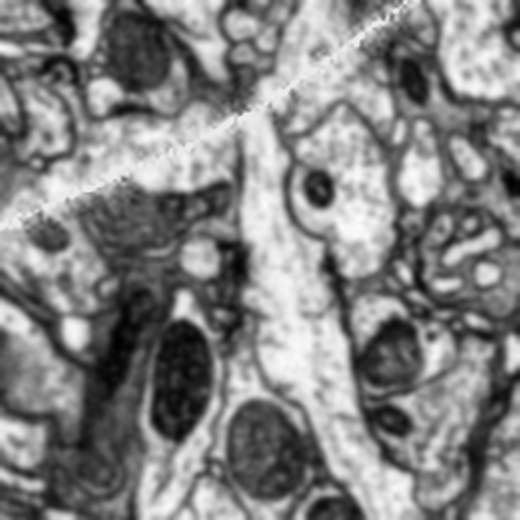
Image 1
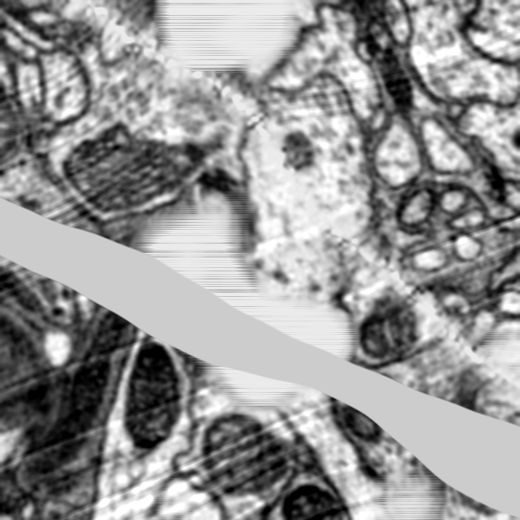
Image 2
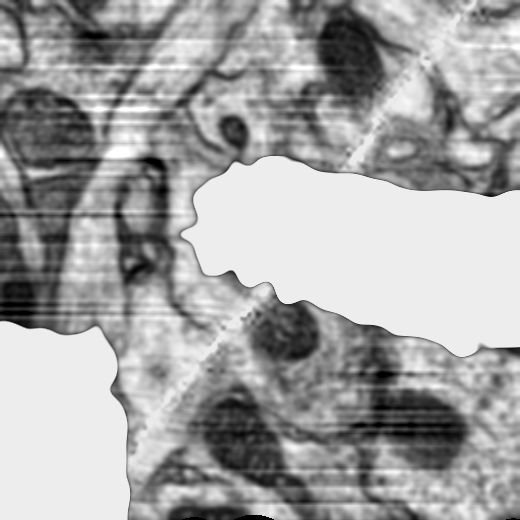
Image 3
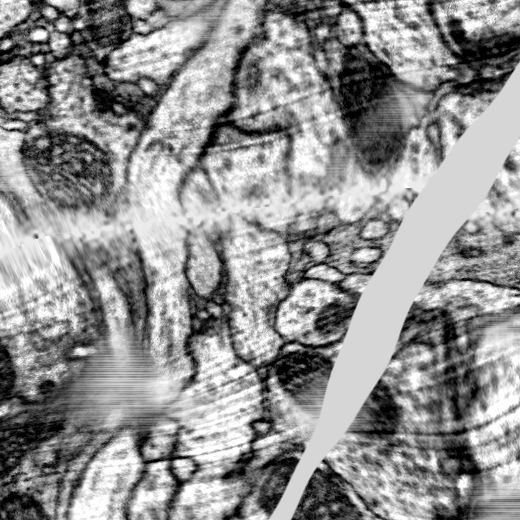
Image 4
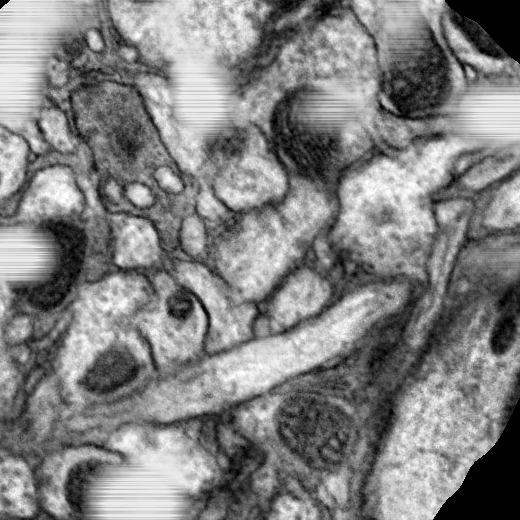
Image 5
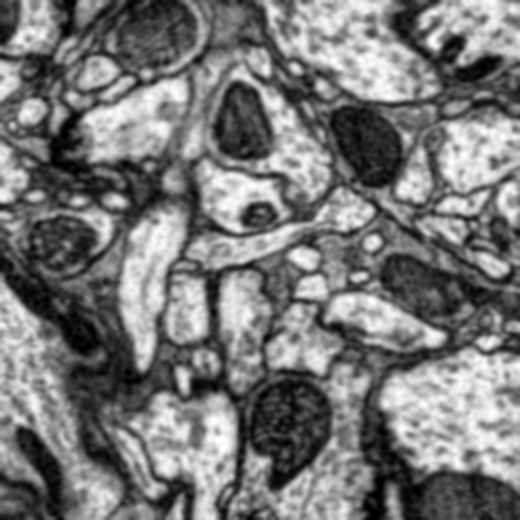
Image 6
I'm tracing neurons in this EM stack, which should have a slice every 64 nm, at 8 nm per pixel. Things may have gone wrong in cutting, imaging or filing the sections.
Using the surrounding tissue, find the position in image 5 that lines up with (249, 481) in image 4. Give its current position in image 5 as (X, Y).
(431, 117)

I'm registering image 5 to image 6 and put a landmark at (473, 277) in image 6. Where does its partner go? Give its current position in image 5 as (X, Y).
(80, 94)

